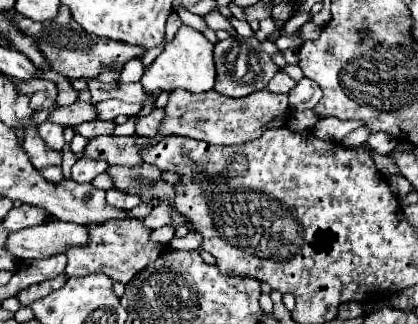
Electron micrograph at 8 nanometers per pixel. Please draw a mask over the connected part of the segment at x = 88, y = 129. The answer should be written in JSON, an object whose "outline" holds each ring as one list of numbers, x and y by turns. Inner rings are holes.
{"outline":[[93,120,93,122,83,122,79,126,75,126,75,134,81,134,83,138,95,138,95,136,109,136,113,132,115,124,113,122,103,122,103,120]]}

